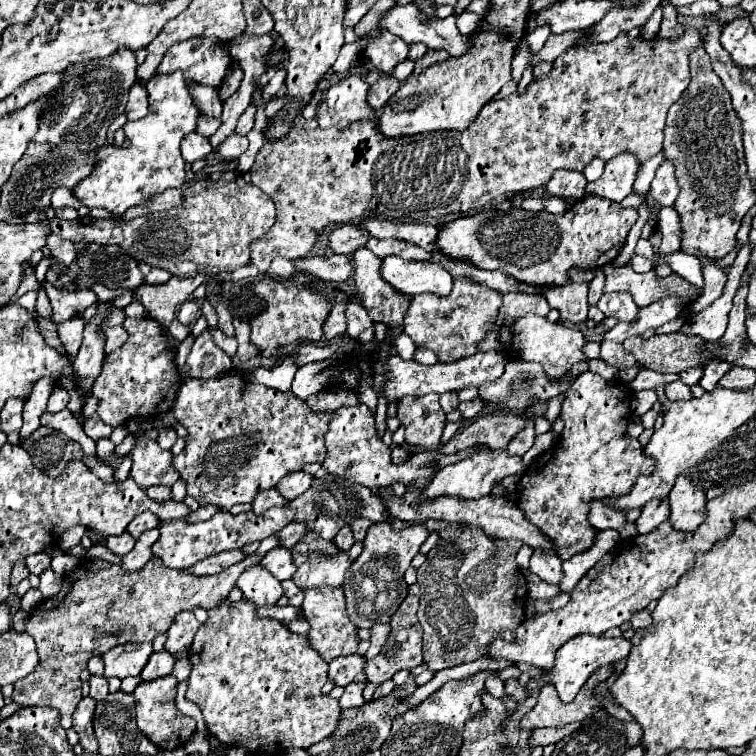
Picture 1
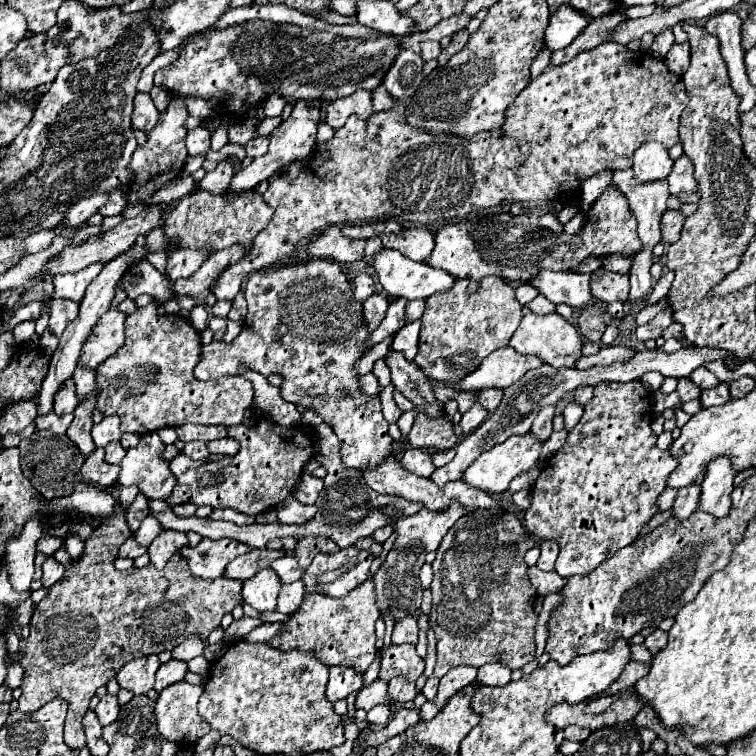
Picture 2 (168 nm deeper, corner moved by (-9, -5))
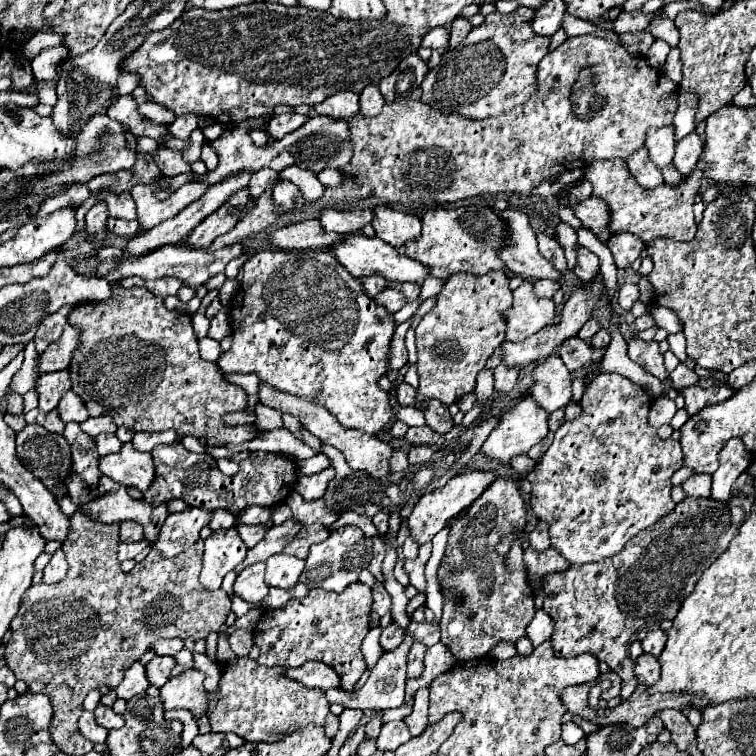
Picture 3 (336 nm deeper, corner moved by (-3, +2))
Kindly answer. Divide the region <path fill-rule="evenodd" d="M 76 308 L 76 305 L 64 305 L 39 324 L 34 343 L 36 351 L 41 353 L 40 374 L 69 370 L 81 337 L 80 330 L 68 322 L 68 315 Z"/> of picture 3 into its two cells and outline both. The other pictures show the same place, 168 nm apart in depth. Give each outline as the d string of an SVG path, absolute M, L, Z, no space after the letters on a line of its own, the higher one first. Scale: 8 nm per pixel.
M64 305L55 313L51 313L51 316L43 319L34 335L34 343L38 353L44 353L51 343L61 337L65 324L68 323L68 315L70 315L70 312L75 311L76 308L76 305Z
M65 324L63 334L51 343L39 360L40 374L69 370L73 352L80 343L81 333L75 325Z

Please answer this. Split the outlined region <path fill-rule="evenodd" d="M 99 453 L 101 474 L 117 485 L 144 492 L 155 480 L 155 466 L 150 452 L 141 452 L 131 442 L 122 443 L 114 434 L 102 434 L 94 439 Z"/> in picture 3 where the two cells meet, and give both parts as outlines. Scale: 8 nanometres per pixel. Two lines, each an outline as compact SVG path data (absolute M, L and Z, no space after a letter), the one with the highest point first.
M102 434L94 439L99 456L118 453L122 447L122 441L114 434Z
M131 442L122 443L118 453L100 456L101 474L117 485L136 488L144 492L155 480L155 466L150 452L141 452Z

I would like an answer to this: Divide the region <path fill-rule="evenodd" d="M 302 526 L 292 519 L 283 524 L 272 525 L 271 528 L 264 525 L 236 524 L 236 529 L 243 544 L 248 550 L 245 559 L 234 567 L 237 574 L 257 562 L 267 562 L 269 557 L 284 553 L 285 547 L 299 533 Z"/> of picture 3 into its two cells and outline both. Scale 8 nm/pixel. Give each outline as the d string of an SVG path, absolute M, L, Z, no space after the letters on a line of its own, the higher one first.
M294 518L286 520L283 524L272 525L255 548L248 548L245 559L234 567L234 571L239 574L245 567L257 562L267 562L269 557L284 553L285 547L301 528L302 526Z
M236 524L236 529L239 532L239 536L243 541L243 544L247 548L255 548L255 545L258 545L263 537L265 537L268 526L264 525L245 525L245 524Z

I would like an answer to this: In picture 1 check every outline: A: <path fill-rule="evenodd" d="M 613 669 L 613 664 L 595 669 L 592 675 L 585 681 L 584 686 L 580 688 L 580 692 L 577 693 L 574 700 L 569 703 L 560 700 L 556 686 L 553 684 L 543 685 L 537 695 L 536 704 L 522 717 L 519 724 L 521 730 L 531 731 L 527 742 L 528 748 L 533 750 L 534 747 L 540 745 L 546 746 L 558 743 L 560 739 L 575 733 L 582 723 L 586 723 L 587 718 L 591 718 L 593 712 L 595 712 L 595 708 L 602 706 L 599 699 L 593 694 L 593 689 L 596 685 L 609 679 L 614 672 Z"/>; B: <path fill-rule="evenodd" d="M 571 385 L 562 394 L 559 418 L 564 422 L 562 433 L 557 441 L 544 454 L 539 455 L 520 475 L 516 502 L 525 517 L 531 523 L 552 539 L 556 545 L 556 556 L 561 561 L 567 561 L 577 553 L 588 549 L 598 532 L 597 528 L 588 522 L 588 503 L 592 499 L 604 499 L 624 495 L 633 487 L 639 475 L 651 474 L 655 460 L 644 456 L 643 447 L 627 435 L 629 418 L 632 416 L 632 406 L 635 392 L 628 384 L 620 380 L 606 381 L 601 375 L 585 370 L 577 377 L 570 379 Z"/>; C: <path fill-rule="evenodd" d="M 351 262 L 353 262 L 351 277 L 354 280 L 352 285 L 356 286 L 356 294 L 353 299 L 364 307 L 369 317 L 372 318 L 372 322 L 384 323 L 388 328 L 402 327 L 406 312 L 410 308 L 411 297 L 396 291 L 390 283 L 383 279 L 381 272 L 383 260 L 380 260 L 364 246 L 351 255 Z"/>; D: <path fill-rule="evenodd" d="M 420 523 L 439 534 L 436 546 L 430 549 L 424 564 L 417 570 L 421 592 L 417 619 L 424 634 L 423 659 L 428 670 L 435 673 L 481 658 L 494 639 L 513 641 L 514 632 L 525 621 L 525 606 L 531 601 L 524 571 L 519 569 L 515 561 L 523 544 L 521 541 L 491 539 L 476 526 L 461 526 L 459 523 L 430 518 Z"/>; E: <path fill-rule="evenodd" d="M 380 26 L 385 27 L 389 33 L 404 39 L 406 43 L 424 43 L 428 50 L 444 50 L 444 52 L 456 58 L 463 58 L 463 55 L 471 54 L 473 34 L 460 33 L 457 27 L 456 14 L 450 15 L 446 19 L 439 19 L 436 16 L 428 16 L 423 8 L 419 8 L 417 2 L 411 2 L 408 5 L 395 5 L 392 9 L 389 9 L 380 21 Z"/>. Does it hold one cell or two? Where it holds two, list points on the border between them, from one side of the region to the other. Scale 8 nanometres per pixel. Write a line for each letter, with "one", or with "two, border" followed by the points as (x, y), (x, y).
A: two, border (581, 723), (575, 721), (558, 727), (536, 727), (531, 732)
B: one
C: one
D: one
E: one

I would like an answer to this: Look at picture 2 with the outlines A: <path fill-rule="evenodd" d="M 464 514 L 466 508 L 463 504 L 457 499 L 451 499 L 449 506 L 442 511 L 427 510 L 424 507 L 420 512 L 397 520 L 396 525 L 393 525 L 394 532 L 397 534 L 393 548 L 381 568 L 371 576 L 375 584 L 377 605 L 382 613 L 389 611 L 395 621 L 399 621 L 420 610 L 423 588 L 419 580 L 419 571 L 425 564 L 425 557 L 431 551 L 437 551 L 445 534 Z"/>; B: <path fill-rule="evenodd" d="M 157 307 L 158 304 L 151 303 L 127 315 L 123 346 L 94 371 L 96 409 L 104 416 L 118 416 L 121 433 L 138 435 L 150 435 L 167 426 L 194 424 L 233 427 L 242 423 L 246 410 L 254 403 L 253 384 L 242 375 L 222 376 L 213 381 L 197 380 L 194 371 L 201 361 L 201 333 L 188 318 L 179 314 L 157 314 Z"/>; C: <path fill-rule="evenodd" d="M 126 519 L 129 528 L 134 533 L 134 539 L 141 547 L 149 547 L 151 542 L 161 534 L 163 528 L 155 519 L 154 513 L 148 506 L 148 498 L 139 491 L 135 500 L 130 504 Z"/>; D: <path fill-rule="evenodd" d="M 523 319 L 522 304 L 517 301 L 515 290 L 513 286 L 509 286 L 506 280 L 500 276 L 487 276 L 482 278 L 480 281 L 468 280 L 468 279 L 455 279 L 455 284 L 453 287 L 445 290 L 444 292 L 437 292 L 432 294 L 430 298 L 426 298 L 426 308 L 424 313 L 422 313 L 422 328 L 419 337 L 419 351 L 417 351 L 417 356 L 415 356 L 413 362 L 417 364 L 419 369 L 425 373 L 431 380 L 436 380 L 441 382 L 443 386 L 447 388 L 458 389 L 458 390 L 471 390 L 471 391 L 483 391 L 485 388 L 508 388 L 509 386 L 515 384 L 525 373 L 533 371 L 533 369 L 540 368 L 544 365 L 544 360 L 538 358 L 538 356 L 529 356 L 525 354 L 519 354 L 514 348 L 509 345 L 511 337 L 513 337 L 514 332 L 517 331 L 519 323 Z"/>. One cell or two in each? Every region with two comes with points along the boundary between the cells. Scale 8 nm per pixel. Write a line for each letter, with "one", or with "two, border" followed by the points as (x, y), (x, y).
A: one
B: one
C: two, border (152, 513), (149, 513), (140, 522), (134, 533)
D: two, border (508, 345), (503, 345), (492, 351), (475, 370), (468, 373), (455, 386), (456, 388)

